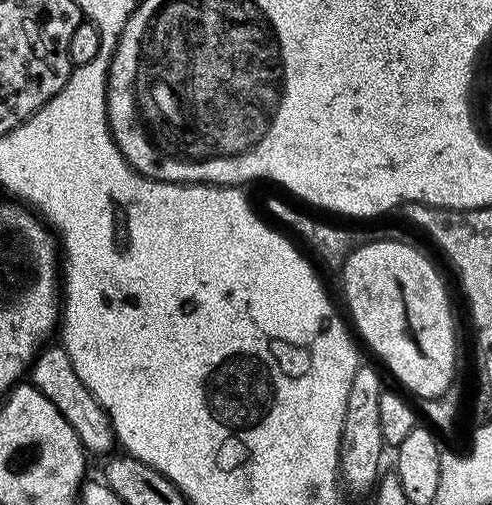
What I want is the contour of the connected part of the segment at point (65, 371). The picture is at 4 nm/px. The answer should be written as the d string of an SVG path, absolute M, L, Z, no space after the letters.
M43 345L42 349L38 351L38 355L35 356L28 371L29 385L44 392L44 396L48 396L48 400L52 400L52 404L56 404L60 416L64 416L64 420L68 420L68 424L72 424L72 432L76 432L76 436L82 442L83 450L91 455L109 455L115 449L116 439L108 412L98 403L96 396L92 396L92 392L88 392L84 380L80 380L80 376L76 376L74 361L68 356L65 345L50 345Z

